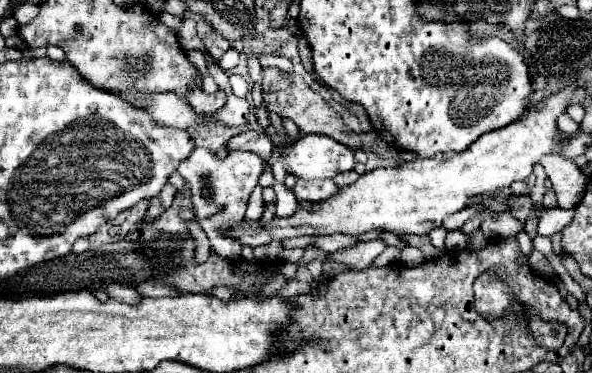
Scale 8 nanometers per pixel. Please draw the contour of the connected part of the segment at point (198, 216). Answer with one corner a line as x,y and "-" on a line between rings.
197,147
191,153
191,157
179,165
179,175
187,181
191,189
191,205
193,205
195,221
207,233
213,253
225,259
241,257
241,245
235,239
223,237
221,227
243,221
249,195
255,189
261,173
263,173
263,159
249,151
229,151
225,159
217,159
217,155
211,153
209,149

